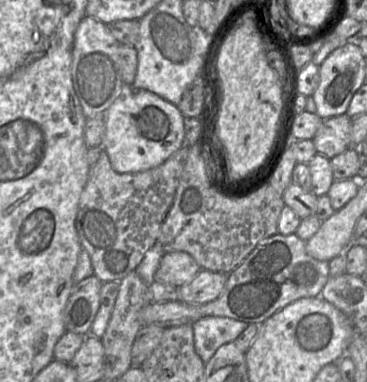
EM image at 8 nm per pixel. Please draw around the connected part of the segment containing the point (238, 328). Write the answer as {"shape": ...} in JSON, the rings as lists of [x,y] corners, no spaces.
{"shape":[[[227,317],[201,318],[192,324],[195,352],[206,364],[220,346],[234,341],[247,326]]]}

